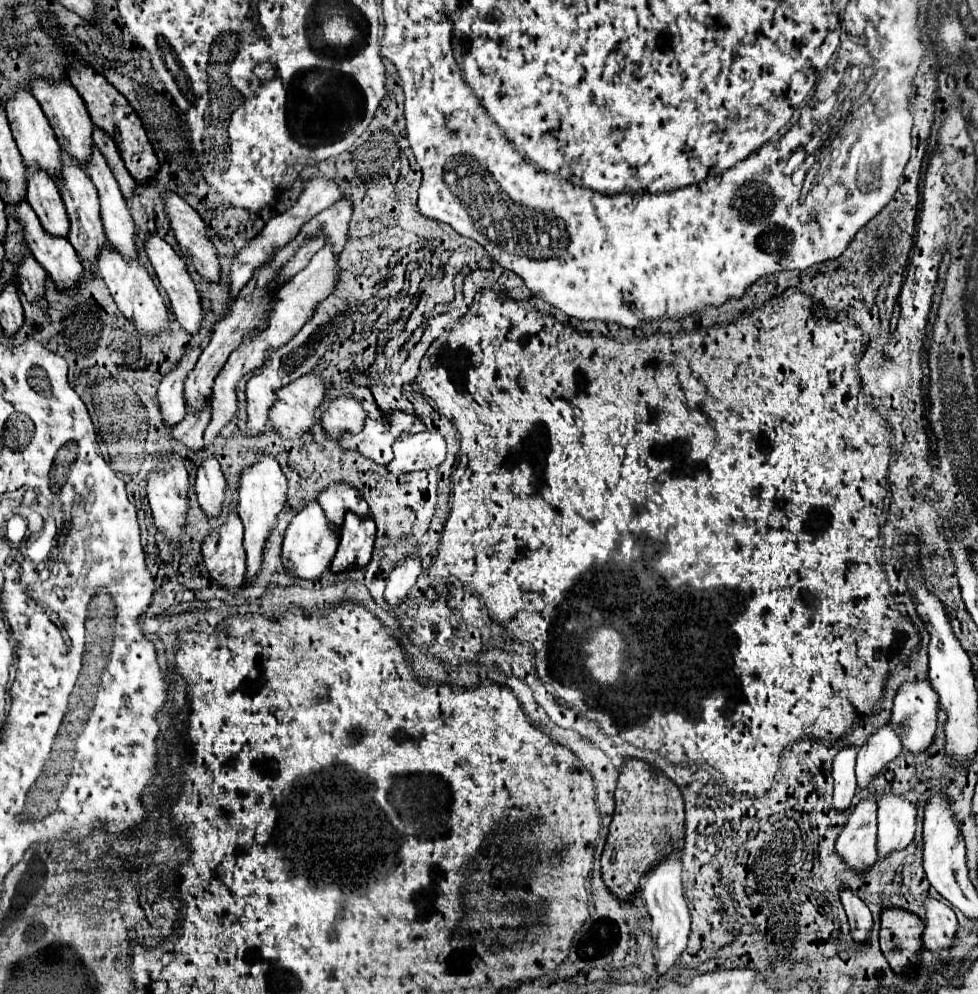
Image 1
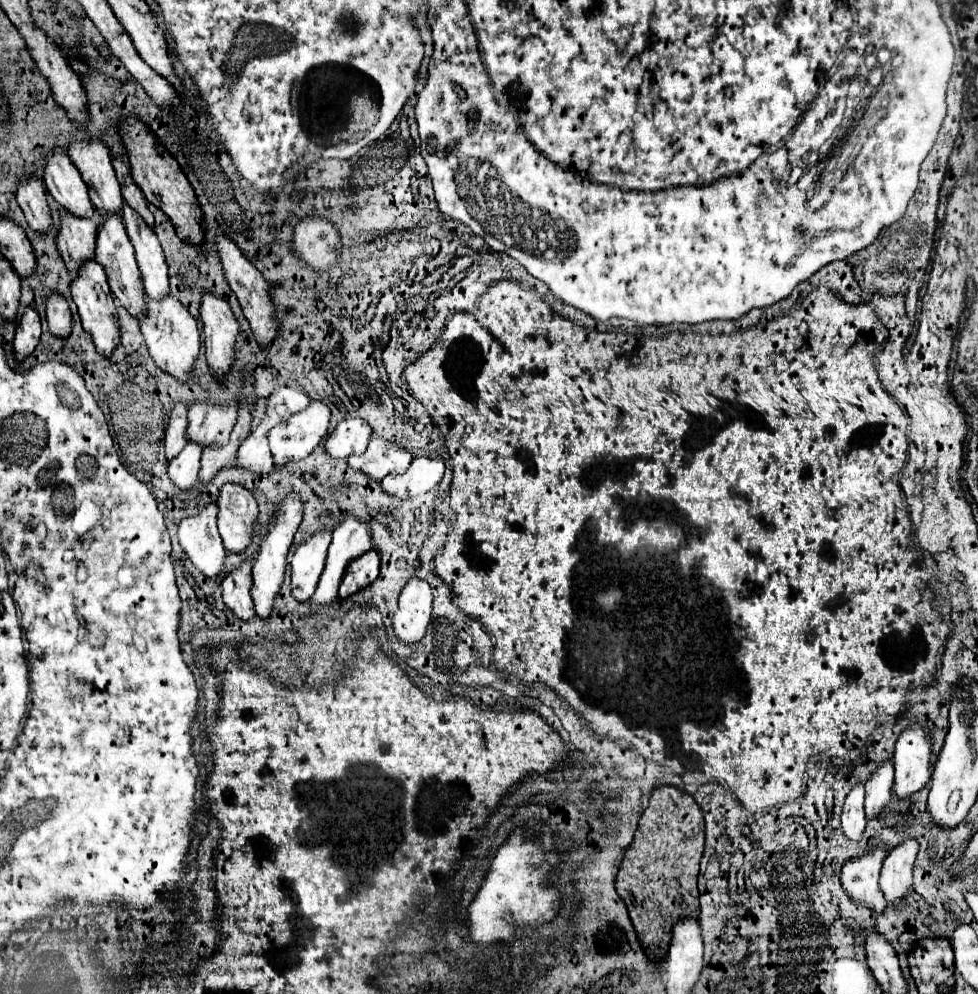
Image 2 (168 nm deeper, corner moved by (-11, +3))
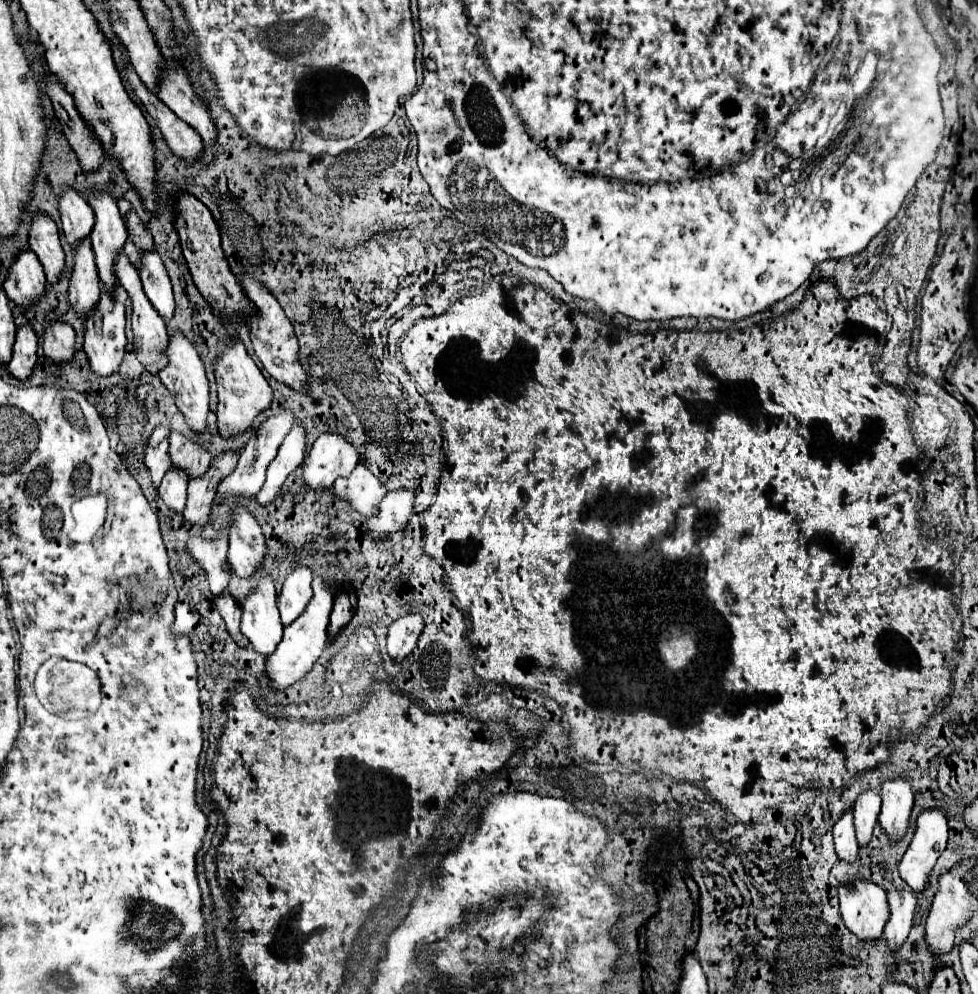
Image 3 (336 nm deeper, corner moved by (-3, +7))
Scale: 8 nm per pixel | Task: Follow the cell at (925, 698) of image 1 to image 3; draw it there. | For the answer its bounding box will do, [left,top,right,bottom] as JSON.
[879,777,913,841]

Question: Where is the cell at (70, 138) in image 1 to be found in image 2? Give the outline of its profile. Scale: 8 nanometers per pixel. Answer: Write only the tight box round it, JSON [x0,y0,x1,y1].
[67,137,123,215]

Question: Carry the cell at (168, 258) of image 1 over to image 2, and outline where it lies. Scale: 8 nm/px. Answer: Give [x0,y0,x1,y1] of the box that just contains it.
[199,291,239,379]

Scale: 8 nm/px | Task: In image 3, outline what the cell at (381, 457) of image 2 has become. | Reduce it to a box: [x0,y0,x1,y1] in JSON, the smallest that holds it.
[333,463,387,519]

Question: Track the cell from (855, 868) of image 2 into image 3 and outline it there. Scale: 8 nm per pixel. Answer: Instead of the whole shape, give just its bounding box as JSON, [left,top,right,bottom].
[839,881,889,941]

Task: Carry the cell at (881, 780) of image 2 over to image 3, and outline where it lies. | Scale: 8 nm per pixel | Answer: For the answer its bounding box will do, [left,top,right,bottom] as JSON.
[853,791,881,847]

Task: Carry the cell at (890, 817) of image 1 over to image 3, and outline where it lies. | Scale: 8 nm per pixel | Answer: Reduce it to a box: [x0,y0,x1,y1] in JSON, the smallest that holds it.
[885,891,917,951]

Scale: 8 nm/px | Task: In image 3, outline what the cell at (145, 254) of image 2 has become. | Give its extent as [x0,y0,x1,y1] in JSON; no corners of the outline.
[139,253,175,321]

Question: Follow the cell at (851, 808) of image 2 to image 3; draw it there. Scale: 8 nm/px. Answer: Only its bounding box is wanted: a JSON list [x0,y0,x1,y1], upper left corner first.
[833,813,857,863]

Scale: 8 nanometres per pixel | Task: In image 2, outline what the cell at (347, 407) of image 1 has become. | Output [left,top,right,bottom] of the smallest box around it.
[325,417,373,459]

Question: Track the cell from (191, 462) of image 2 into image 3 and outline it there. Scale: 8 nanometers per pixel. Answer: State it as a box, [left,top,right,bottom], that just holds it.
[159,469,187,513]

